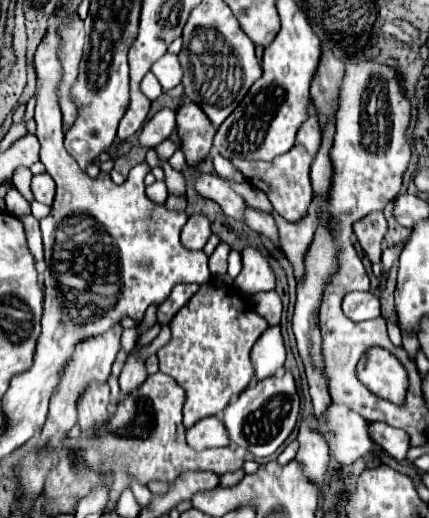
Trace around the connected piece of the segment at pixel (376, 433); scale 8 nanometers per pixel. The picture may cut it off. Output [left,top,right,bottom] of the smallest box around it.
[369,423,411,461]

